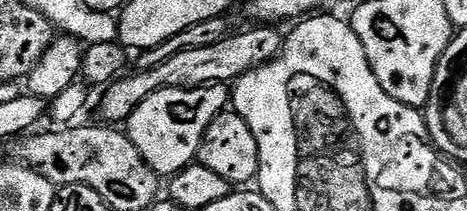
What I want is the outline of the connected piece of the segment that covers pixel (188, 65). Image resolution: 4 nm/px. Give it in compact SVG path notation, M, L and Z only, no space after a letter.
M252 27L242 33L229 34L218 43L209 47L190 48L177 53L158 67L143 69L136 75L123 76L105 88L100 103L100 118L110 125L120 125L127 122L132 113L145 101L150 94L160 89L201 88L209 84L227 84L235 82L242 74L257 65L273 61L280 52L282 33L276 27Z

